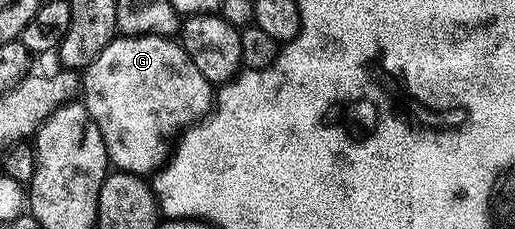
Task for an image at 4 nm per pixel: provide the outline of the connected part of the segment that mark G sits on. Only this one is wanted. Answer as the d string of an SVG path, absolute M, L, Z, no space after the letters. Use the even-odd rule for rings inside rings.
M121 34L115 35L112 42L108 42L108 46L104 46L104 50L94 61L88 65L80 76L80 100L85 104L88 114L92 118L92 122L96 122L96 126L100 130L100 138L104 138L104 146L106 153L110 159L111 165L117 171L131 172L133 176L143 178L149 177L167 159L168 144L166 148L166 139L173 132L179 133L190 127L191 124L202 119L211 111L212 103L216 95L215 89L204 78L204 74L200 74L200 70L196 70L196 66L192 63L192 58L188 58L188 54L183 50L181 43L177 39L169 36L124 36Z

